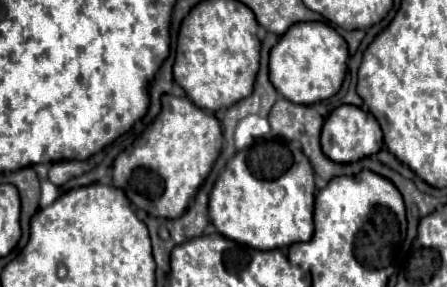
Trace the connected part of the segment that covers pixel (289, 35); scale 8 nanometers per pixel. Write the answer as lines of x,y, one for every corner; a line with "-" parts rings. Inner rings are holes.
295,23
271,49
269,79
275,89
297,105
311,105
335,95
347,73
347,41
327,23

